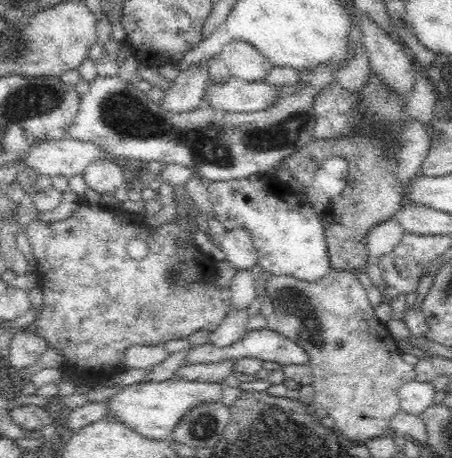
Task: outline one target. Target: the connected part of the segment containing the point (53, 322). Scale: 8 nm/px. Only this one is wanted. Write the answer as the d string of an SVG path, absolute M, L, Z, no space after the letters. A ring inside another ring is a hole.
M178 199L177 202L181 213L178 221L165 223L155 239L149 239L150 226L125 223L123 217L86 202L65 221L42 223L34 219L27 226L26 236L37 262L38 285L45 307L25 332L43 336L49 348L63 355L65 365L75 365L83 369L83 373L89 369L100 371L121 367L125 349L131 345L161 345L202 330L215 332L230 311L230 289L219 291L215 287L216 263L195 245L193 233L198 226L187 214L186 205ZM135 239L148 244L148 253L143 259L129 256L128 245ZM167 271L175 278L173 285L165 281Z

